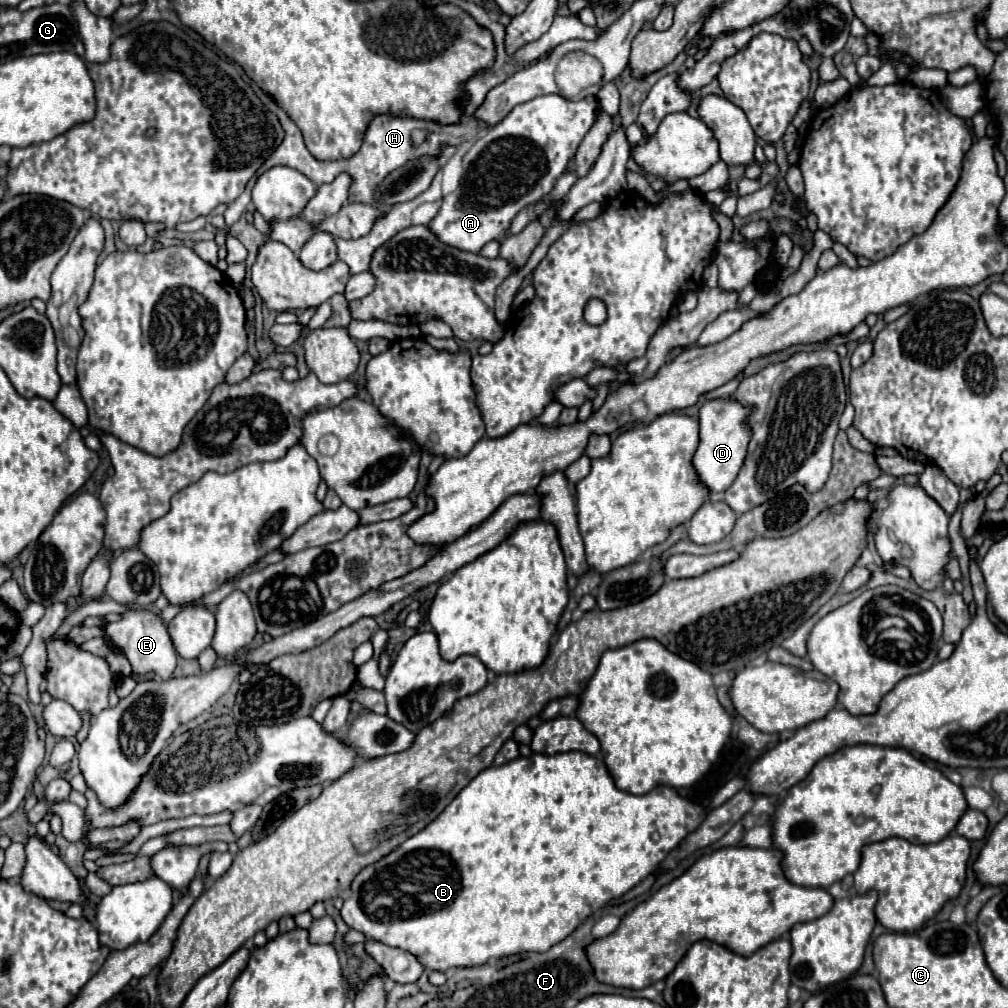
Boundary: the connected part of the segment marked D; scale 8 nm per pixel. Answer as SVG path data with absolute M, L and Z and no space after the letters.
M718 398L718 400L706 400L698 410L698 424L700 424L700 444L694 452L692 466L696 470L698 482L708 488L712 494L724 492L736 478L740 466L746 458L748 448L748 426L744 426L744 406L740 406L732 398Z

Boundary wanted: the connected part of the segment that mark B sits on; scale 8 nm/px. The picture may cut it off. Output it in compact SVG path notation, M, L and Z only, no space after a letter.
M562 752L562 754L532 754L528 758L520 756L502 766L490 766L482 770L476 778L464 786L458 796L444 808L444 812L424 826L418 834L406 838L396 850L392 850L382 860L366 866L350 886L350 896L344 900L340 910L342 920L362 932L366 938L378 940L386 946L406 950L418 958L418 962L428 970L446 972L450 968L470 968L482 966L490 958L506 958L520 952L546 952L550 946L558 944L566 936L570 936L590 914L604 908L610 900L626 894L638 882L642 882L652 870L656 870L656 862L664 860L668 850L676 848L690 834L690 812L692 826L698 822L698 816L706 816L704 810L684 798L680 798L672 788L658 786L648 794L634 796L624 790L618 790L614 778L610 776L604 760L600 756L590 756L584 752Z

